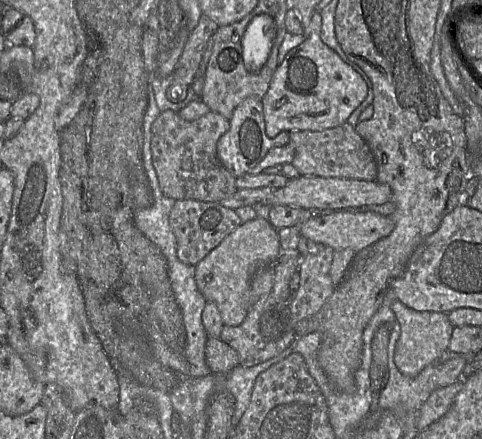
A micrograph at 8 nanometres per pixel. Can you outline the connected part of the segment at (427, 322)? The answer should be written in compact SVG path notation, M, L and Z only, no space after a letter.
M398 299L391 304L396 320L400 325L400 337L395 346L394 363L398 370L407 377L417 376L425 367L437 362L448 350L454 326L447 313L416 311L408 308Z

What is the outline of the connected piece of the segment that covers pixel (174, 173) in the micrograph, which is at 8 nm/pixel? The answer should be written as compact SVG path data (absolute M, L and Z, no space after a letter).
M172 110L160 111L151 126L151 154L158 183L162 193L175 201L197 200L202 202L216 202L233 195L236 191L236 177L221 163L217 155L217 141L229 129L229 120L222 115L209 111L193 121L182 119Z

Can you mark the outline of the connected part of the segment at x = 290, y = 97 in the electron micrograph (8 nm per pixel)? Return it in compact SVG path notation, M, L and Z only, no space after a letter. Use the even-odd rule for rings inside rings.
M315 11L309 36L286 54L261 99L265 131L270 138L281 131L323 131L340 126L367 96L368 88L363 78L322 42L321 25L320 11ZM280 99L286 102L276 107Z

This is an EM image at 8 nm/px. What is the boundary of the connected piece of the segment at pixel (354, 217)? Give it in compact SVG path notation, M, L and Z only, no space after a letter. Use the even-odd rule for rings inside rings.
M339 209L328 215L310 218L301 224L299 231L300 236L323 246L331 247L334 251L352 249L357 253L380 239L387 237L394 227L394 221L388 216L372 211L353 212Z

